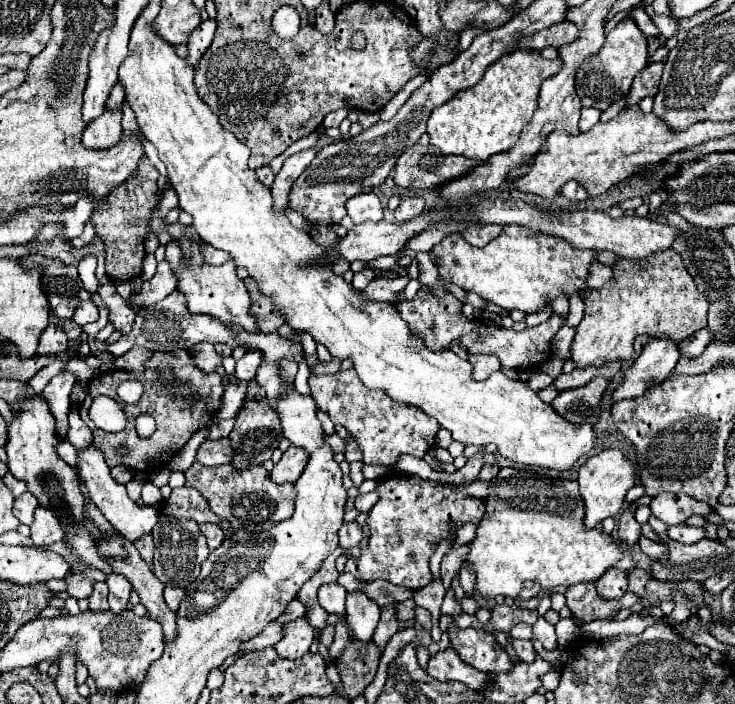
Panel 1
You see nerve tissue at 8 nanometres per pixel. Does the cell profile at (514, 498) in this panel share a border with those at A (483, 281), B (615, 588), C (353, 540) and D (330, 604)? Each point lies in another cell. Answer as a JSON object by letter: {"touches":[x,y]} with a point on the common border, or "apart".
{"A":"apart","B":{"touches":[604,573]},"C":"apart","D":"apart"}

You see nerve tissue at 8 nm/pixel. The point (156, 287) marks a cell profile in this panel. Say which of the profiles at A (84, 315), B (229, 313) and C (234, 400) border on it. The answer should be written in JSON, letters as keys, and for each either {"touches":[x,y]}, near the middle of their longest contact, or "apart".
{"A":"apart","B":{"touches":[173,271]},"C":"apart"}

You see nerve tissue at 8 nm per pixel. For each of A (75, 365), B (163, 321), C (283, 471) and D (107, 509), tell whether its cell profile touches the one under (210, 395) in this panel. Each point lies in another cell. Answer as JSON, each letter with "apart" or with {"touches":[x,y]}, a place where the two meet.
{"A":{"touches":[92,377]},"B":{"touches":[171,350]},"C":"apart","D":{"touches":[103,456]}}

